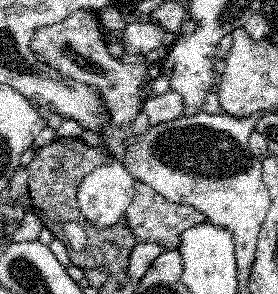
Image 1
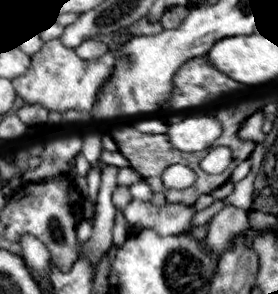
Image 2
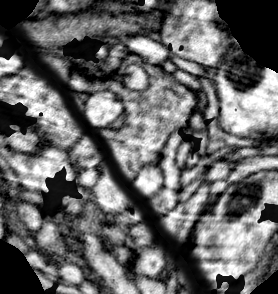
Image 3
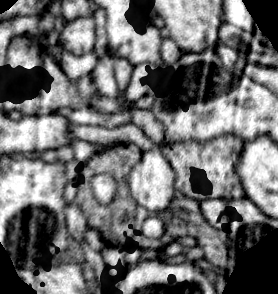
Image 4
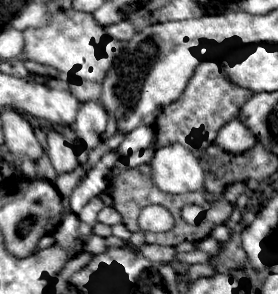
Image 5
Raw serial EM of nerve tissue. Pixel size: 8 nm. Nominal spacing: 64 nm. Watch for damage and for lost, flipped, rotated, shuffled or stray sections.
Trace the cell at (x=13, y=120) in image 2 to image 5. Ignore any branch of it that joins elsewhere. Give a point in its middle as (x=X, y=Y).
(x=16, y=67)

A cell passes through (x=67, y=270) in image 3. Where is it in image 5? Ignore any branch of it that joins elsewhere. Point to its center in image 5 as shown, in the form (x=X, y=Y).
(x=36, y=14)

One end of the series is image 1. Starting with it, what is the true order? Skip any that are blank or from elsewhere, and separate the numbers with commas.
1, 4, 5, 2, 3

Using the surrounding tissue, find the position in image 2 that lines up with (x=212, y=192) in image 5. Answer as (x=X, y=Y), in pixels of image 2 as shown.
(x=235, y=132)

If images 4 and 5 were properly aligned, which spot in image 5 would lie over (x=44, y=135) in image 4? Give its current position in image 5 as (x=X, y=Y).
(x=78, y=232)

